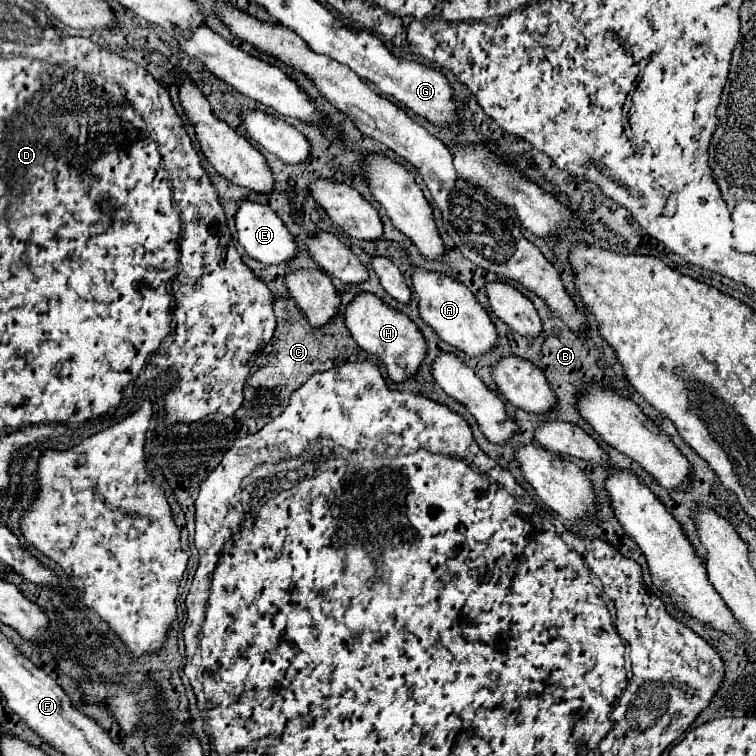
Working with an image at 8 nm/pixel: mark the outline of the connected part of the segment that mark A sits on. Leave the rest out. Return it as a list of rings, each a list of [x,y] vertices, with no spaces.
[[[413,266],[413,288],[419,296],[419,314],[421,318],[439,334],[439,338],[453,348],[465,352],[467,356],[483,356],[489,350],[493,350],[499,342],[497,328],[491,322],[487,310],[477,302],[477,298],[471,294],[471,290],[463,284],[459,284],[453,278],[445,280],[439,274],[425,272],[417,266]]]

